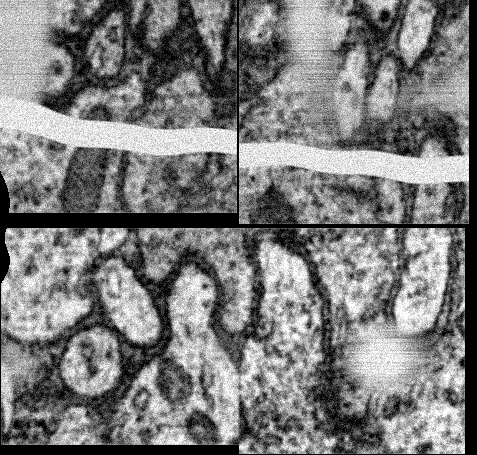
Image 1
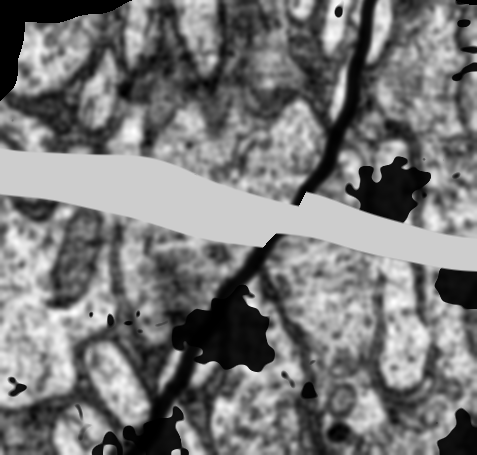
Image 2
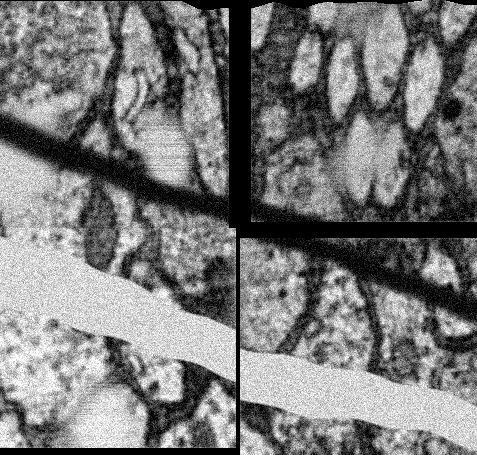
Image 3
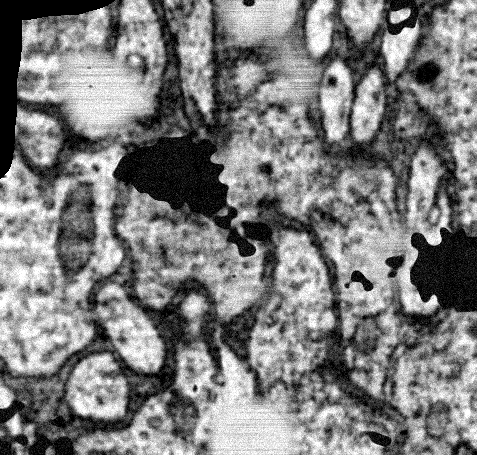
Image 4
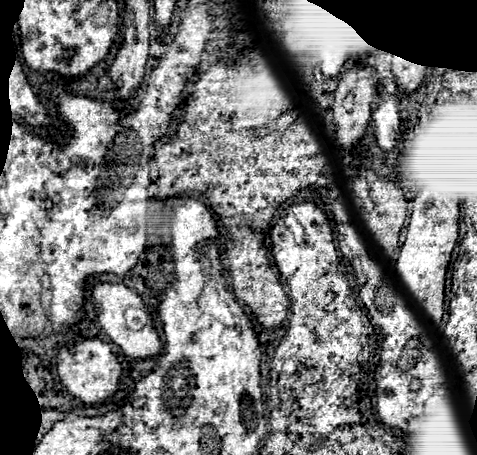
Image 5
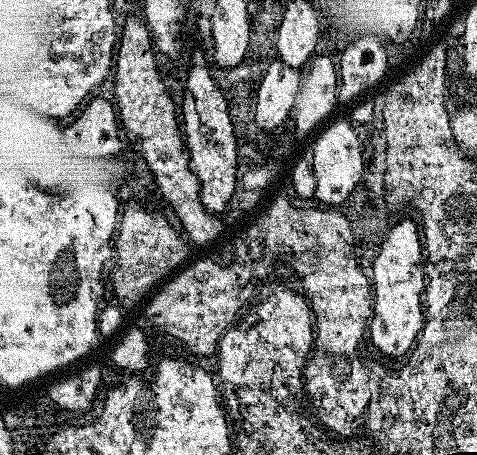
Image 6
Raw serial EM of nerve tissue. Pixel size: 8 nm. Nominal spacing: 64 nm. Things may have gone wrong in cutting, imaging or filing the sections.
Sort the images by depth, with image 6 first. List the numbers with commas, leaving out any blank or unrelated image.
6, 3, 4, 1, 2, 5

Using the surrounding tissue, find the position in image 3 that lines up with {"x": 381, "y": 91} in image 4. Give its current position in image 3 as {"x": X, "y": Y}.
{"x": 406, "y": 132}

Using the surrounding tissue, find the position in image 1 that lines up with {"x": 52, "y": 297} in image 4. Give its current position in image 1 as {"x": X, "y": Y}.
{"x": 55, "y": 270}

